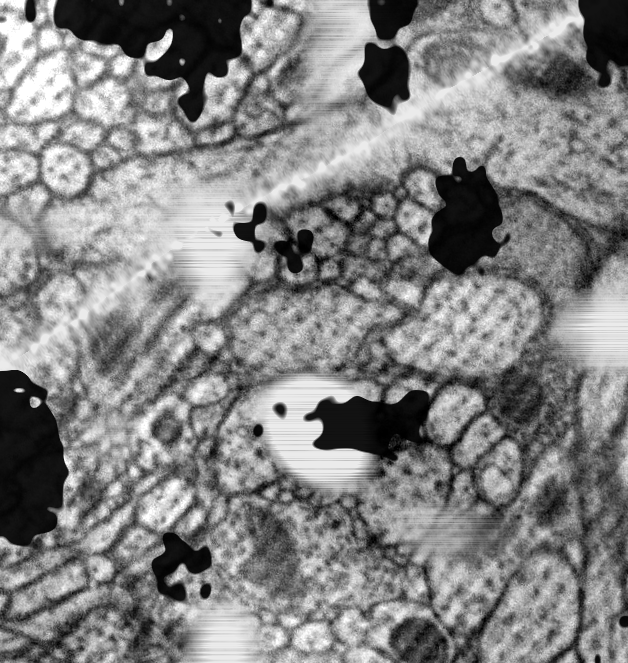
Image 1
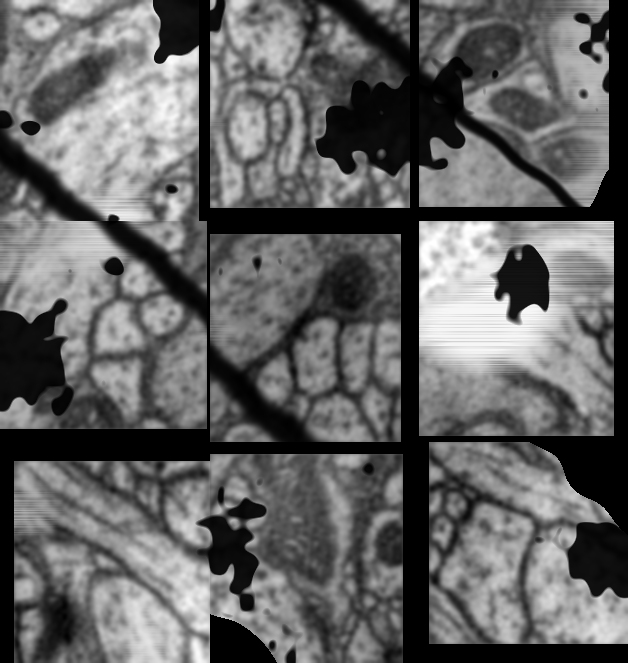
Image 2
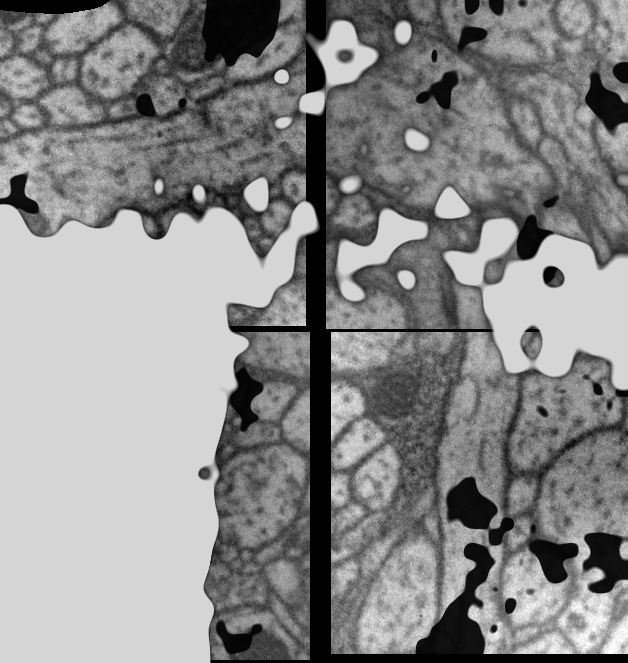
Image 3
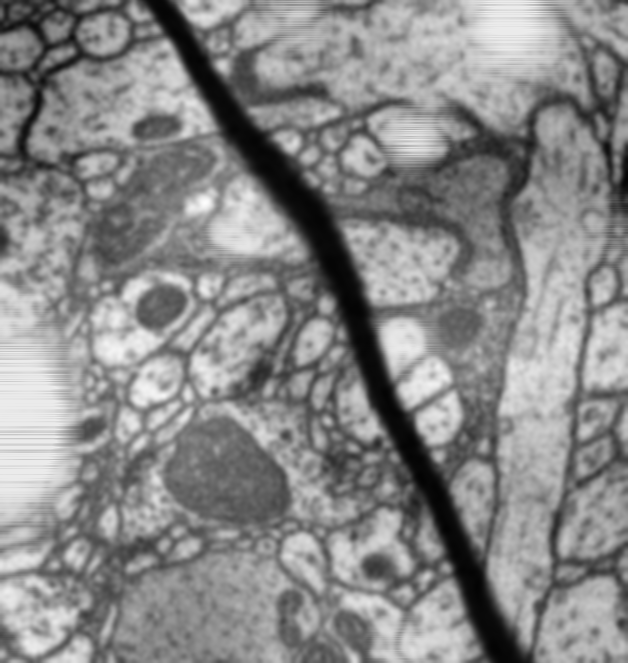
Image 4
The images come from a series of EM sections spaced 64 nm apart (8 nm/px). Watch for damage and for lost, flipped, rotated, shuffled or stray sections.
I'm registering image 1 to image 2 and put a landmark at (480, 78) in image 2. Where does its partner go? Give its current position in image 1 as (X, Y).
(396, 658)

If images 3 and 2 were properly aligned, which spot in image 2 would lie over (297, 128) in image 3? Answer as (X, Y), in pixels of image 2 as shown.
(83, 181)

